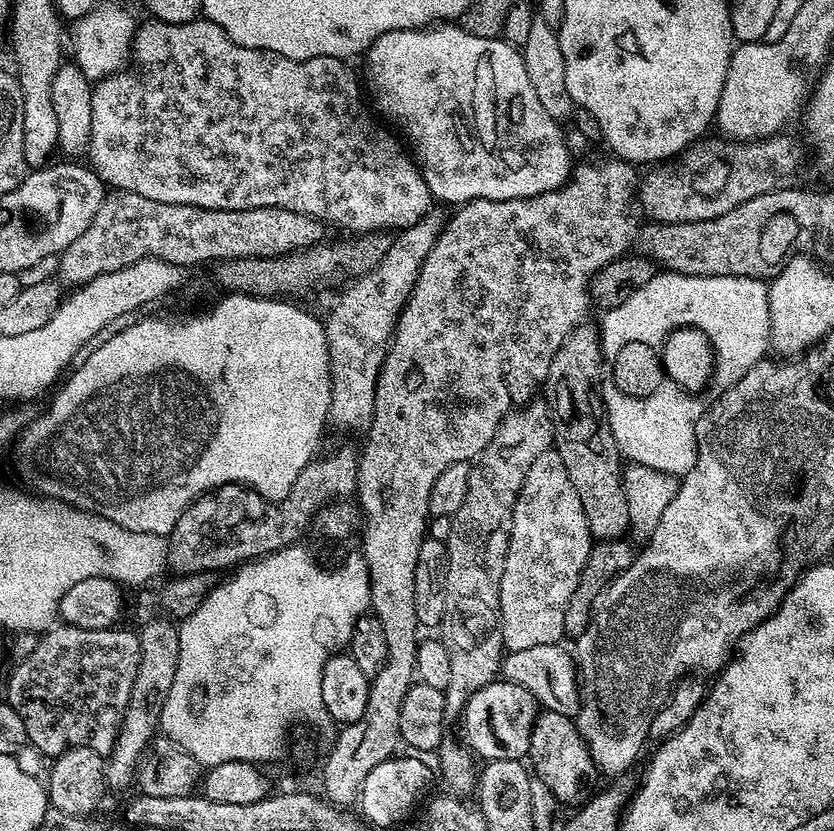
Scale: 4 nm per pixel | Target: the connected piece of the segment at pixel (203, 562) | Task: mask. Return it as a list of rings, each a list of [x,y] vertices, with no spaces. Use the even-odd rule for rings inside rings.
[[[336,448],[329,456],[321,455],[312,459],[311,462],[298,474],[290,494],[283,502],[275,506],[268,506],[265,512],[244,512],[244,508],[238,500],[239,492],[242,492],[241,485],[223,484],[206,492],[194,501],[188,509],[178,518],[172,535],[167,537],[168,564],[176,574],[191,574],[205,571],[209,574],[216,574],[219,568],[231,569],[245,562],[259,560],[261,556],[271,556],[274,552],[280,552],[284,548],[291,548],[297,543],[296,540],[313,523],[314,517],[321,508],[331,505],[333,502],[340,502],[343,496],[352,496],[356,490],[356,470],[358,467],[358,452],[352,448]]]

